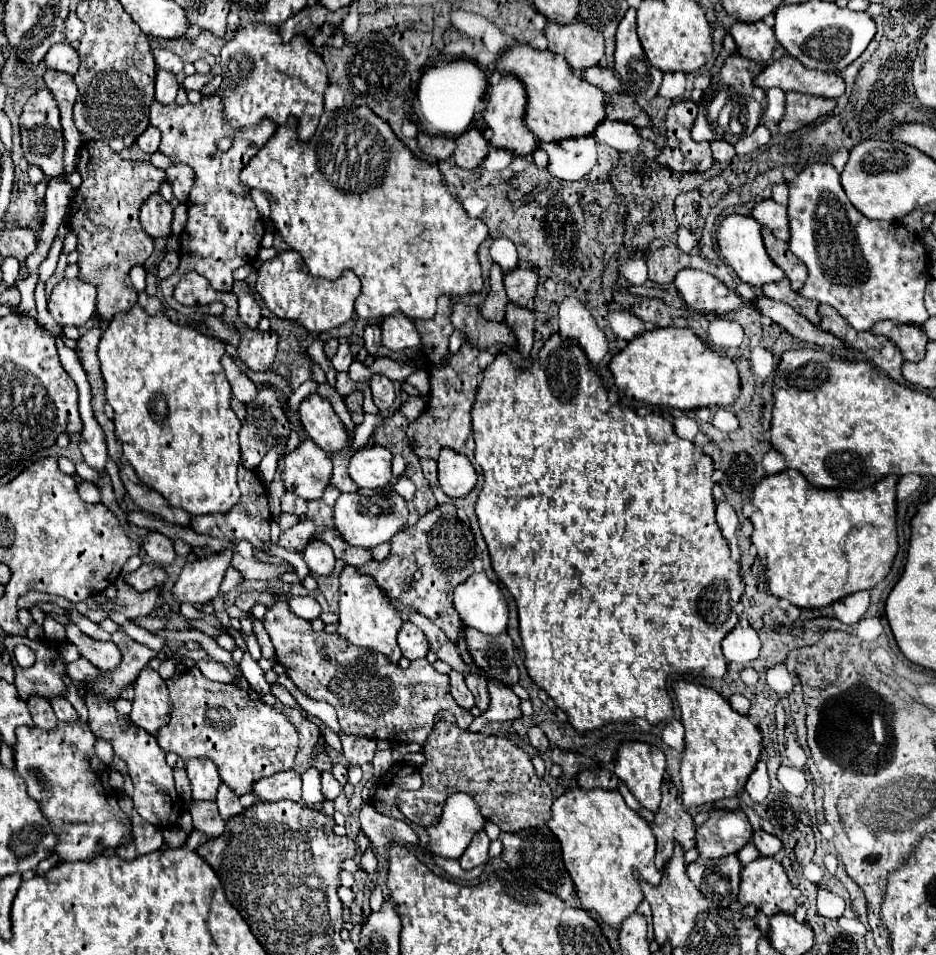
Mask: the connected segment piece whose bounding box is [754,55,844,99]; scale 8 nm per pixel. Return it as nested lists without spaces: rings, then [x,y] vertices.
[[[784,55],[782,59],[770,63],[754,79],[754,85],[760,89],[778,87],[782,91],[798,91],[798,93],[830,97],[830,99],[836,99],[844,93],[844,81],[840,75],[806,69],[792,55]]]

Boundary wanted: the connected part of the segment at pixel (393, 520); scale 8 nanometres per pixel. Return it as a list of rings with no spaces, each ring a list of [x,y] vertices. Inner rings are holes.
[[[358,489],[354,493],[342,493],[334,505],[334,525],[340,535],[354,547],[372,549],[390,541],[398,531],[406,527],[408,505],[406,499],[392,489]]]

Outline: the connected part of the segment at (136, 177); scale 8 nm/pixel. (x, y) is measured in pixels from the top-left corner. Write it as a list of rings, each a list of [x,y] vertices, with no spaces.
[[[86,141],[80,147],[76,171],[82,175],[82,185],[72,199],[68,227],[78,233],[78,277],[94,283],[98,289],[96,313],[102,315],[104,321],[110,321],[112,315],[128,311],[136,303],[138,293],[128,271],[132,265],[144,265],[154,249],[154,239],[138,221],[140,203],[160,189],[160,183],[166,181],[166,173],[158,171],[150,161],[126,161],[106,143],[98,141]]]

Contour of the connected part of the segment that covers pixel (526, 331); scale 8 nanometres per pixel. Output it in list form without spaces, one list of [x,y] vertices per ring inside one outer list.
[[[508,303],[504,321],[514,329],[520,353],[528,357],[534,343],[534,313],[528,307],[518,307],[514,303]]]

